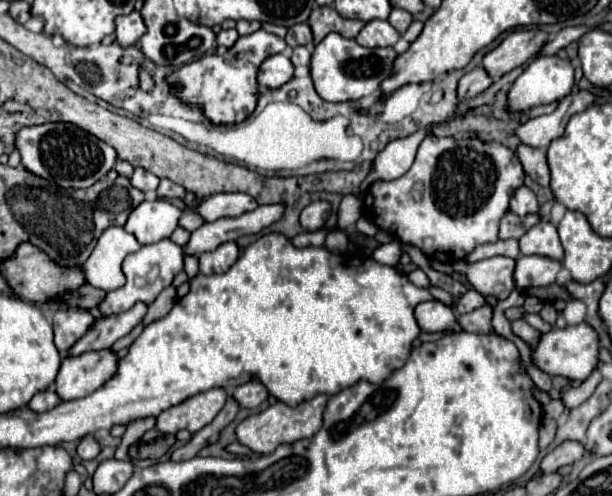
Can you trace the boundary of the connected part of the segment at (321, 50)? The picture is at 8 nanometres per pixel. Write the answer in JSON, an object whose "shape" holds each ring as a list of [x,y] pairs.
{"shape":[[[332,32],[314,48],[310,74],[320,98],[326,102],[350,102],[378,90],[380,82],[394,74],[396,58],[398,52],[394,48],[362,48],[356,40],[348,40]]]}

